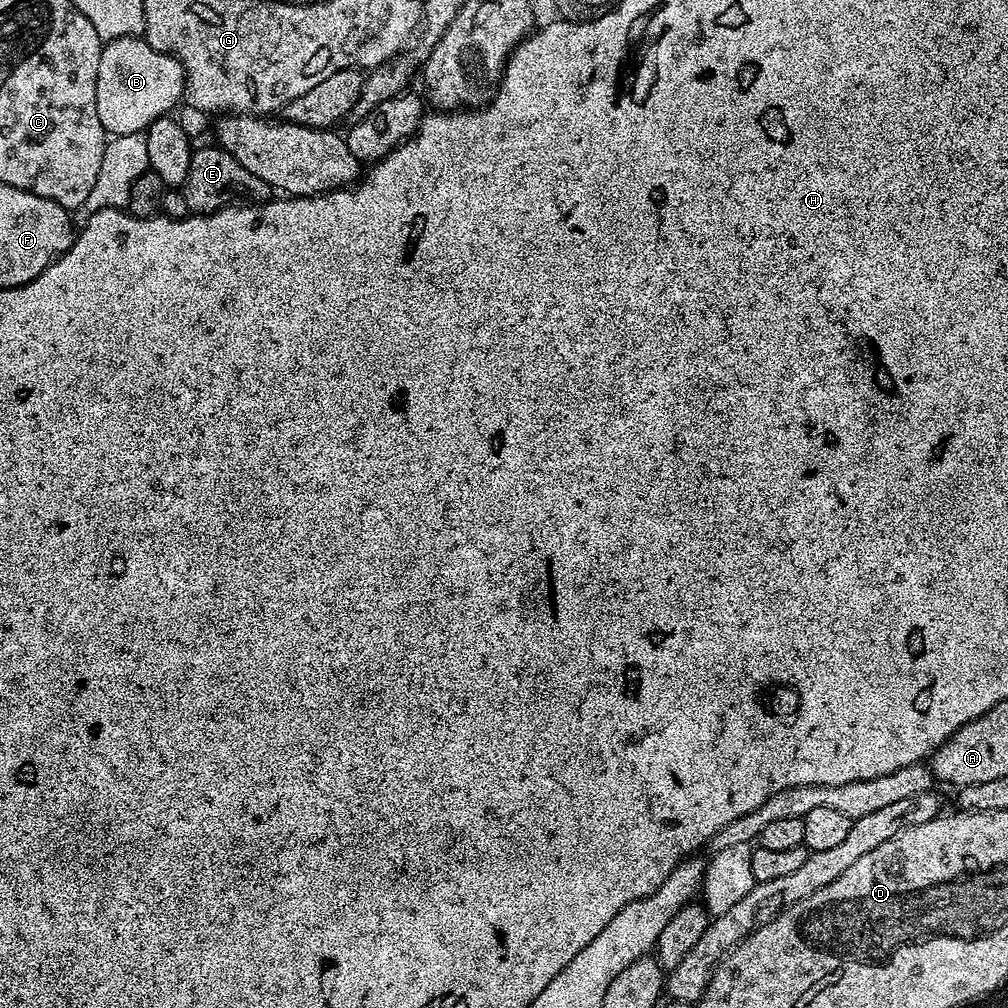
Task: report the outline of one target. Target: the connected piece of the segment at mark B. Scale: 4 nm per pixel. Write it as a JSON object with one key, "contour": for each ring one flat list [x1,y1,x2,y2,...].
{"contour":[[123,36,107,41,100,50,95,102,98,120,110,136,143,133,183,99,185,70,175,56,156,51,140,36]]}

